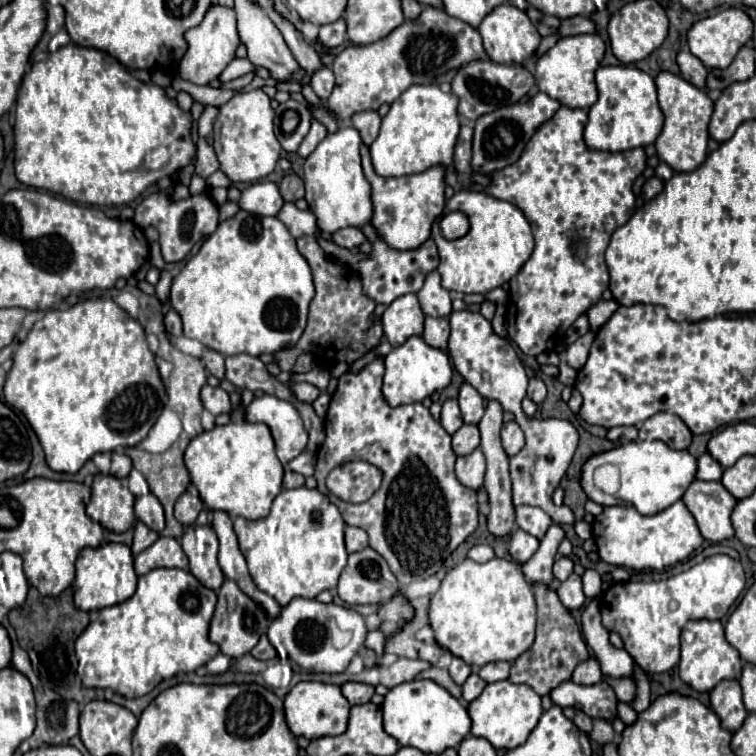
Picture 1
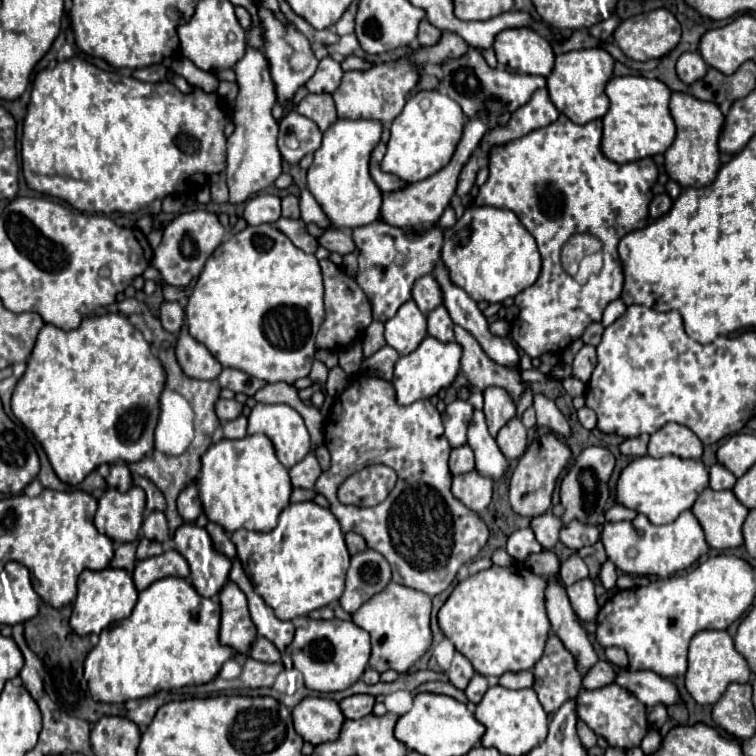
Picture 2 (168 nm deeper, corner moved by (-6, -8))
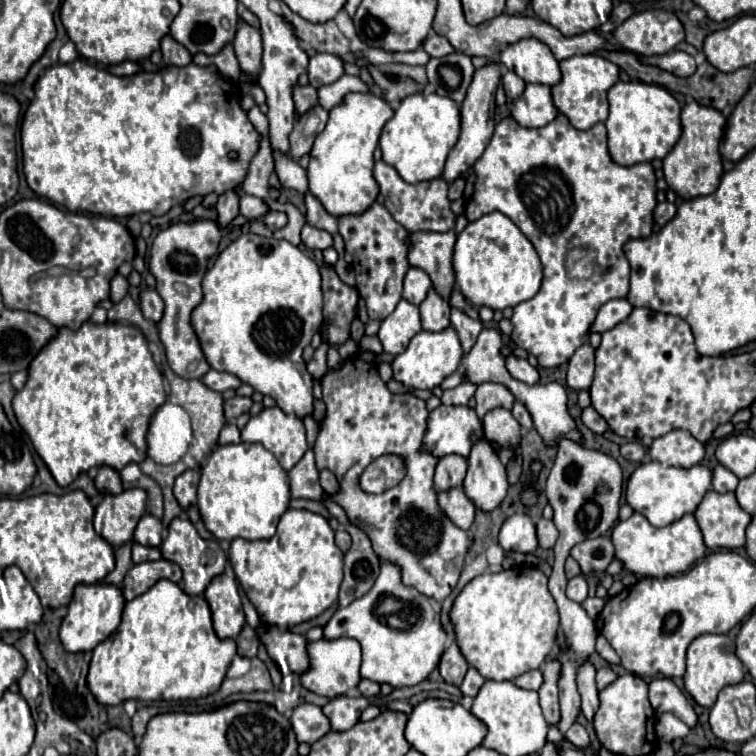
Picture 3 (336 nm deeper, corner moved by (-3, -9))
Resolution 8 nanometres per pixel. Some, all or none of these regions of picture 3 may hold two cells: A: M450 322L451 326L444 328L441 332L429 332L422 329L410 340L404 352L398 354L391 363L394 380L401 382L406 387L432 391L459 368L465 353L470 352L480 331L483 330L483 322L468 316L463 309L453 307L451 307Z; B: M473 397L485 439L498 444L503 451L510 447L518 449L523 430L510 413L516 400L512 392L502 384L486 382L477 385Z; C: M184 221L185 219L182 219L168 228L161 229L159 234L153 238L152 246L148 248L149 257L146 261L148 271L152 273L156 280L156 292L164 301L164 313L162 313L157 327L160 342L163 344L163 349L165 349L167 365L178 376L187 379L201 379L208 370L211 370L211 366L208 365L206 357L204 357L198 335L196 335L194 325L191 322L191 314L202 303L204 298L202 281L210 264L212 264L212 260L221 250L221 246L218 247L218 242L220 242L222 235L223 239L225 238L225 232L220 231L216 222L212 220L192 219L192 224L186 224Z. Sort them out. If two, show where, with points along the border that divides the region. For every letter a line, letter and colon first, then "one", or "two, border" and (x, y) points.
A: two, border (451, 326), (454, 328), (459, 344), (465, 352)
B: two, border (509, 410), (505, 407), (493, 407), (481, 418)
C: one

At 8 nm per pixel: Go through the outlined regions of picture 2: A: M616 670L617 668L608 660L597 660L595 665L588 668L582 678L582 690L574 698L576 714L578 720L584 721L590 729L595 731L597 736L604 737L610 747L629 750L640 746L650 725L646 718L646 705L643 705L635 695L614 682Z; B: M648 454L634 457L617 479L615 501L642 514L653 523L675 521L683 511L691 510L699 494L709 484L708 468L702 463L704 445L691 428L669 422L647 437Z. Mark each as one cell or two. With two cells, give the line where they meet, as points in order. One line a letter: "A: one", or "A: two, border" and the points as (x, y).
A: two, border (614, 682), (598, 688), (585, 688), (582, 690)
B: two, border (647, 454), (655, 457), (660, 457), (664, 454), (674, 454), (683, 458), (700, 458)

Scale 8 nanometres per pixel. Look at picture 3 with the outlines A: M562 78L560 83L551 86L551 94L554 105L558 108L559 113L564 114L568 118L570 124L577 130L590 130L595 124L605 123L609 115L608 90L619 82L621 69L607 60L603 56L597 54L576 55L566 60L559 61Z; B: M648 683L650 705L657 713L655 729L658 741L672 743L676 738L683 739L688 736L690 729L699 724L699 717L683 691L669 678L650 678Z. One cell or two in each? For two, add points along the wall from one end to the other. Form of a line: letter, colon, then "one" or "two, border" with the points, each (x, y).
A: one
B: two, border (657, 714), (665, 711), (673, 713), (690, 728)

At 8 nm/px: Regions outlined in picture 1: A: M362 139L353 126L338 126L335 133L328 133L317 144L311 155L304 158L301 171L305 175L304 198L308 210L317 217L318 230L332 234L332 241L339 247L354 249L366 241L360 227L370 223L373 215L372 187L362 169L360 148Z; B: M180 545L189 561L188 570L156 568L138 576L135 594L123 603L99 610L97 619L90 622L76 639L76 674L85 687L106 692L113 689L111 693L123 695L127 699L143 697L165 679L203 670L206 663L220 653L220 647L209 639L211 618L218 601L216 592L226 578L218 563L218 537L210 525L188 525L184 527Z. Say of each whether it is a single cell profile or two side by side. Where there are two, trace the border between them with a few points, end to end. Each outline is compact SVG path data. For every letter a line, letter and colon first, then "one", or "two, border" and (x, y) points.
A: two, border (359, 228), (356, 226), (344, 226), (332, 234)
B: two, border (187, 570), (203, 584), (216, 591)

